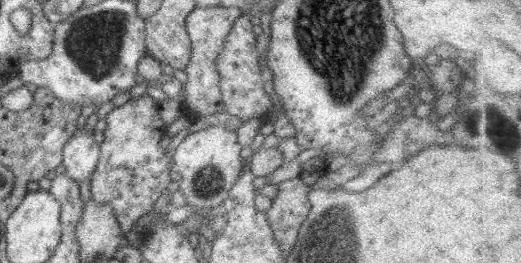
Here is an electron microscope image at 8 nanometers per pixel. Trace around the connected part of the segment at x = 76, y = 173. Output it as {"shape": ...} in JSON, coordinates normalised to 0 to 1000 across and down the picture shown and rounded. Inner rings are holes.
{"shape":[[[155,471],[144,510],[121,559],[121,612],[127,658],[142,688],[171,684],[190,608],[190,548],[179,510]]]}

